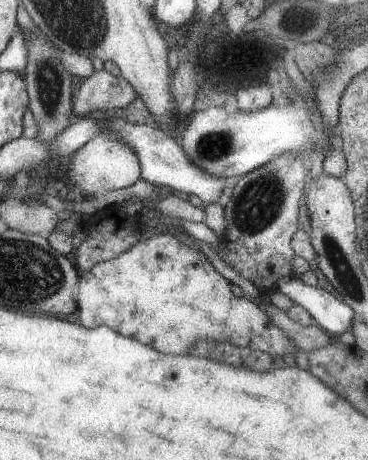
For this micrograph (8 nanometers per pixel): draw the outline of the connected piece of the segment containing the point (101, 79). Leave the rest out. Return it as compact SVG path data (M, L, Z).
M105 69L94 70L75 93L74 115L84 117L92 110L118 112L136 97L134 88L122 76L114 76Z

